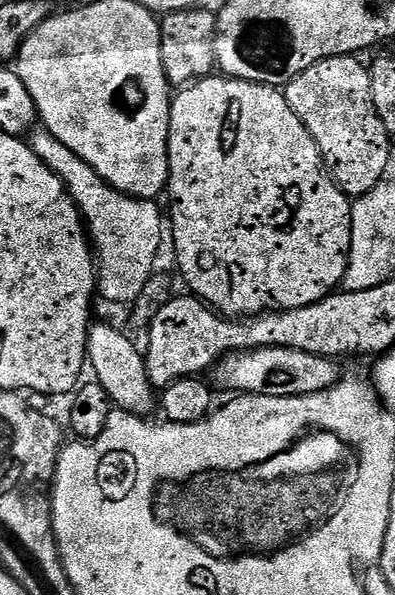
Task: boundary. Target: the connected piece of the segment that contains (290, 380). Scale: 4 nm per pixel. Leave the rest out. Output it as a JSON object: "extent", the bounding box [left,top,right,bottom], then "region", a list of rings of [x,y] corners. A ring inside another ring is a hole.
{"extent":[208,348,340,396],"region":[[[254,348],[250,352],[229,352],[214,363],[208,380],[215,389],[226,394],[249,394],[251,396],[307,396],[331,388],[340,379],[333,359],[316,354],[304,354],[304,350],[291,348]]]}

